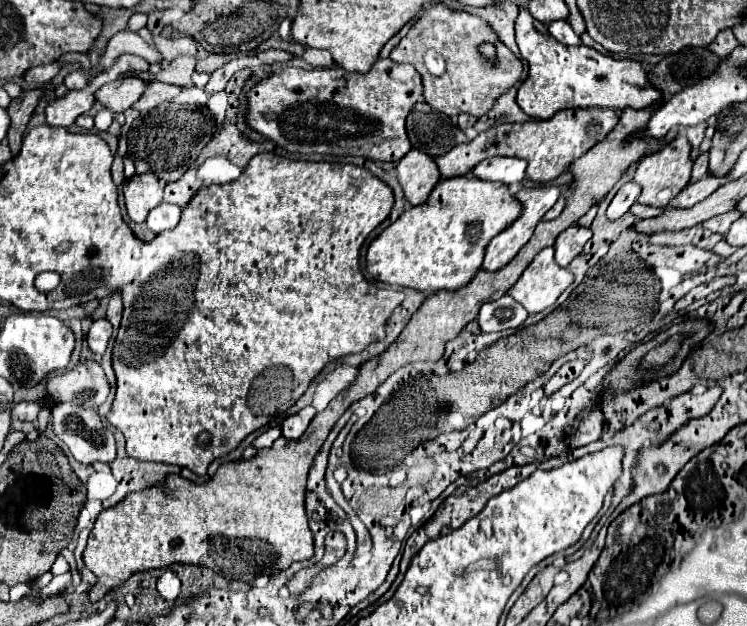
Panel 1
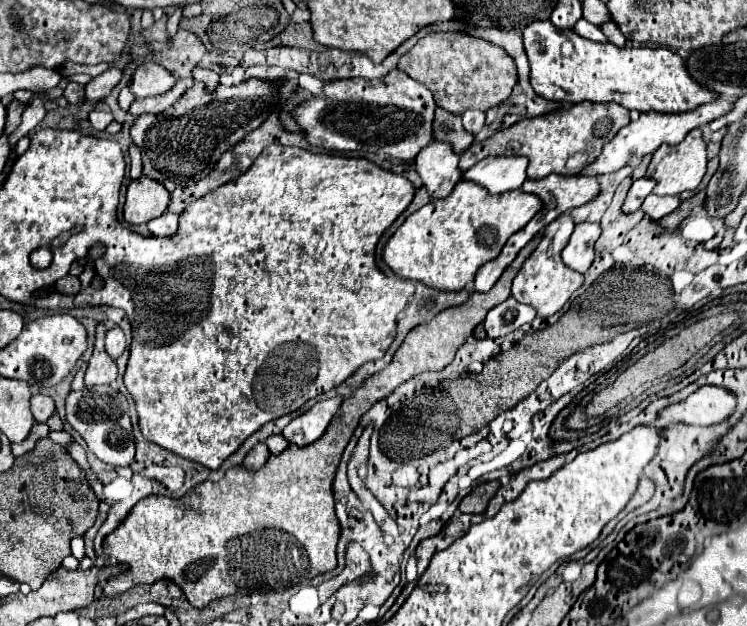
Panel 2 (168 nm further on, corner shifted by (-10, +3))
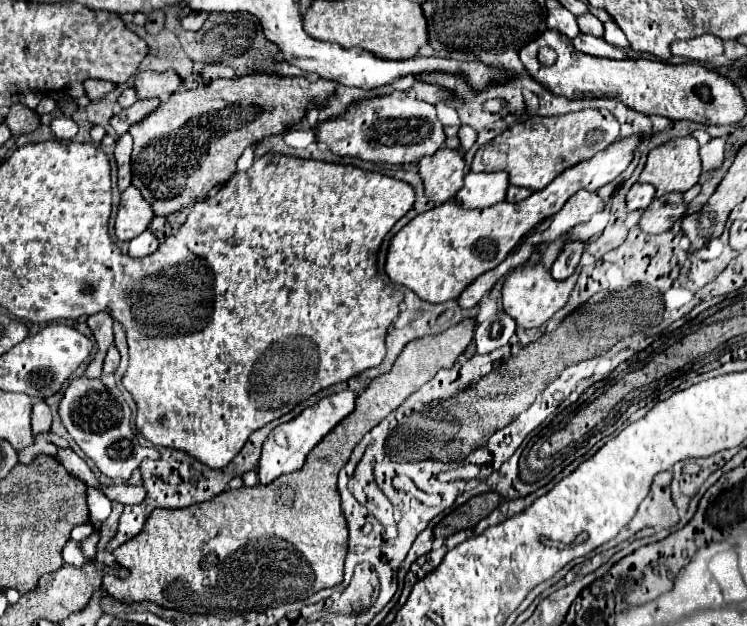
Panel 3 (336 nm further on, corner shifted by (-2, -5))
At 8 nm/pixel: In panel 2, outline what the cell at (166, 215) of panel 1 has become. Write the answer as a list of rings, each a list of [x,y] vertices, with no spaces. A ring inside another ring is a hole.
[[[164,211],[160,217],[156,217],[156,219],[152,219],[148,223],[150,233],[156,235],[156,237],[170,237],[170,235],[174,235],[176,227],[178,227],[178,215],[170,213],[170,211]]]

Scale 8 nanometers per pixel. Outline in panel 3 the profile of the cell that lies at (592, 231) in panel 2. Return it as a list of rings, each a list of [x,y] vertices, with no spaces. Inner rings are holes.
[[[580,241],[568,243],[568,245],[564,247],[564,251],[560,253],[560,257],[556,259],[556,263],[554,263],[552,269],[550,269],[550,273],[552,273],[552,277],[554,277],[556,281],[564,281],[564,279],[568,279],[568,277],[574,273],[576,265],[578,265],[578,261],[580,261],[580,255],[582,255],[582,251],[584,251],[584,247],[586,247],[586,243],[580,243]]]

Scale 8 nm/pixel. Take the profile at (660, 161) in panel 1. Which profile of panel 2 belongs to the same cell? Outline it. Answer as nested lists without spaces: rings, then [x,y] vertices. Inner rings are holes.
[[[692,129],[684,141],[680,141],[678,145],[660,145],[654,151],[654,157],[650,161],[650,167],[646,171],[648,179],[656,181],[654,193],[656,195],[680,195],[684,191],[694,191],[704,173],[706,173],[706,143],[702,139],[702,131],[700,129]]]

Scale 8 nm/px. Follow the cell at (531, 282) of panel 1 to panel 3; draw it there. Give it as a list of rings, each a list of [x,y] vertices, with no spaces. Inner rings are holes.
[[[526,265],[522,271],[508,275],[504,289],[502,289],[502,303],[504,311],[514,317],[518,327],[540,327],[544,325],[558,309],[562,309],[568,301],[570,291],[574,289],[576,275],[568,277],[566,281],[552,281],[552,275],[542,265]]]

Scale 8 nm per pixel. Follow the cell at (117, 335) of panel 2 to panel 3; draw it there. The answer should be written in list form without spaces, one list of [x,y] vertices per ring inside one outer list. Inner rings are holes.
[[[112,345],[112,349],[108,349],[108,355],[106,355],[106,359],[104,359],[104,373],[106,373],[106,375],[108,375],[108,373],[114,373],[116,367],[118,367],[118,363],[120,363],[120,353],[118,353],[118,349]]]

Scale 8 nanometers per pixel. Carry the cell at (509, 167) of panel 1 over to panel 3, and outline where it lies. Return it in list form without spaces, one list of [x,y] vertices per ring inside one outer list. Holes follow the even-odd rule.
[[[468,173],[464,187],[456,195],[462,209],[482,209],[504,201],[508,189],[508,173]]]

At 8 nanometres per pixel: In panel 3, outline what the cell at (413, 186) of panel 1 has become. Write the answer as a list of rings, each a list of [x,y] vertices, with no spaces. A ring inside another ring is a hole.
[[[442,147],[430,157],[420,159],[420,177],[424,179],[426,197],[436,205],[456,197],[462,189],[466,161],[458,149]]]

